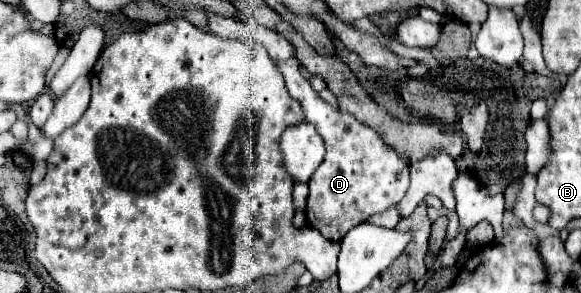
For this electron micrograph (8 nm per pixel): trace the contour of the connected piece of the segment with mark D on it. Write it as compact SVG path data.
M299 61L277 63L277 67L285 77L291 97L301 103L305 121L315 125L327 149L325 161L309 179L309 197L305 209L307 221L323 237L341 241L349 229L367 221L369 215L387 211L401 201L405 189L409 187L409 165L371 127L359 123L351 113L343 113L323 101L313 91L309 81L299 73Z

